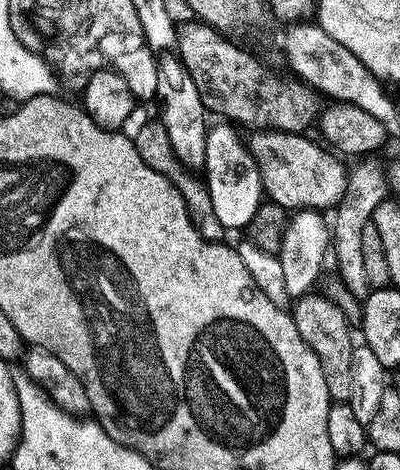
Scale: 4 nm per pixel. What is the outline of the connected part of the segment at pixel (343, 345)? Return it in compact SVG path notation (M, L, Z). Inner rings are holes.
M320 292L304 294L293 306L293 317L301 340L313 348L313 356L321 364L325 375L325 388L329 388L332 403L351 402L357 391L353 380L353 362L357 357L357 346L351 343L351 326L347 323L347 314L331 298Z

